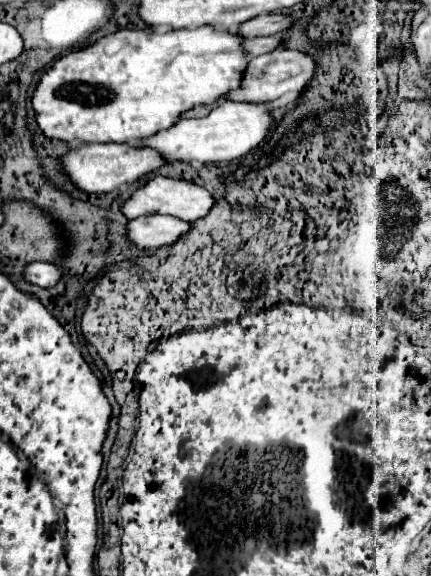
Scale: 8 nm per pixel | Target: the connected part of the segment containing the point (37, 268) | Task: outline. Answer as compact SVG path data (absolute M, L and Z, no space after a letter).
M30 262L24 266L24 272L22 272L28 284L36 284L42 288L54 286L60 280L60 274L62 274L60 266L48 264L48 262Z

